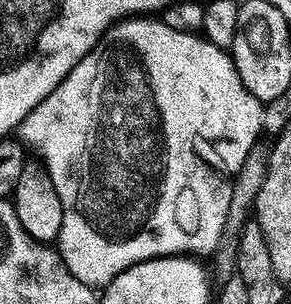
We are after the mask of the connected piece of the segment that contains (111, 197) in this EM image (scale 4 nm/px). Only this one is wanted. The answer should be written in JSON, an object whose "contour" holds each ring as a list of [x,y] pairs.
{"contour":[[[131,16],[123,21],[115,22],[105,34],[102,35],[97,46],[92,47],[81,60],[76,63],[70,70],[70,75],[67,76],[66,81],[62,83],[60,90],[61,93],[66,93],[68,97],[82,98],[85,94],[90,94],[90,102],[86,102],[83,106],[74,106],[74,102],[70,98],[61,98],[61,93],[55,92],[48,95],[42,102],[38,109],[30,113],[30,117],[22,121],[22,125],[18,127],[16,134],[19,139],[27,147],[31,146],[36,153],[42,157],[41,165],[44,167],[47,174],[49,174],[52,184],[56,188],[56,192],[60,196],[60,204],[62,205],[62,227],[56,239],[56,249],[62,255],[62,262],[72,272],[72,276],[76,276],[76,280],[80,280],[83,284],[91,288],[104,288],[106,287],[116,275],[124,272],[129,266],[135,266],[141,262],[147,262],[153,258],[168,258],[171,256],[203,256],[202,254],[210,254],[222,242],[222,233],[226,230],[226,221],[230,218],[230,206],[235,205],[234,201],[234,182],[232,179],[238,174],[241,166],[245,162],[247,154],[252,153],[259,143],[258,133],[262,130],[262,110],[264,110],[264,103],[256,96],[252,96],[252,92],[248,92],[248,88],[244,88],[244,84],[240,80],[240,76],[234,67],[233,57],[225,49],[222,50],[214,42],[209,42],[206,38],[201,38],[201,33],[195,32],[189,34],[183,30],[176,28],[168,28],[168,24],[164,24],[157,17],[154,16]]]}

